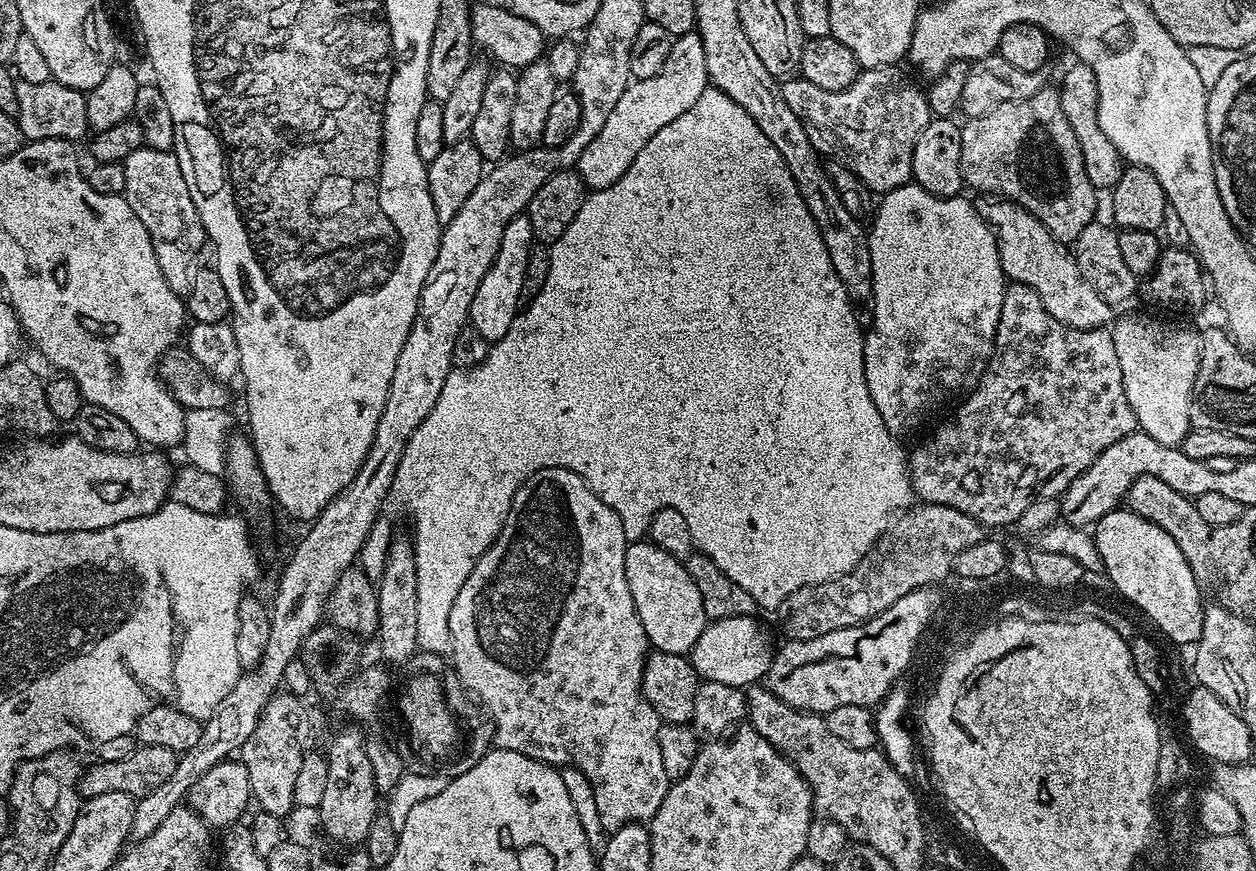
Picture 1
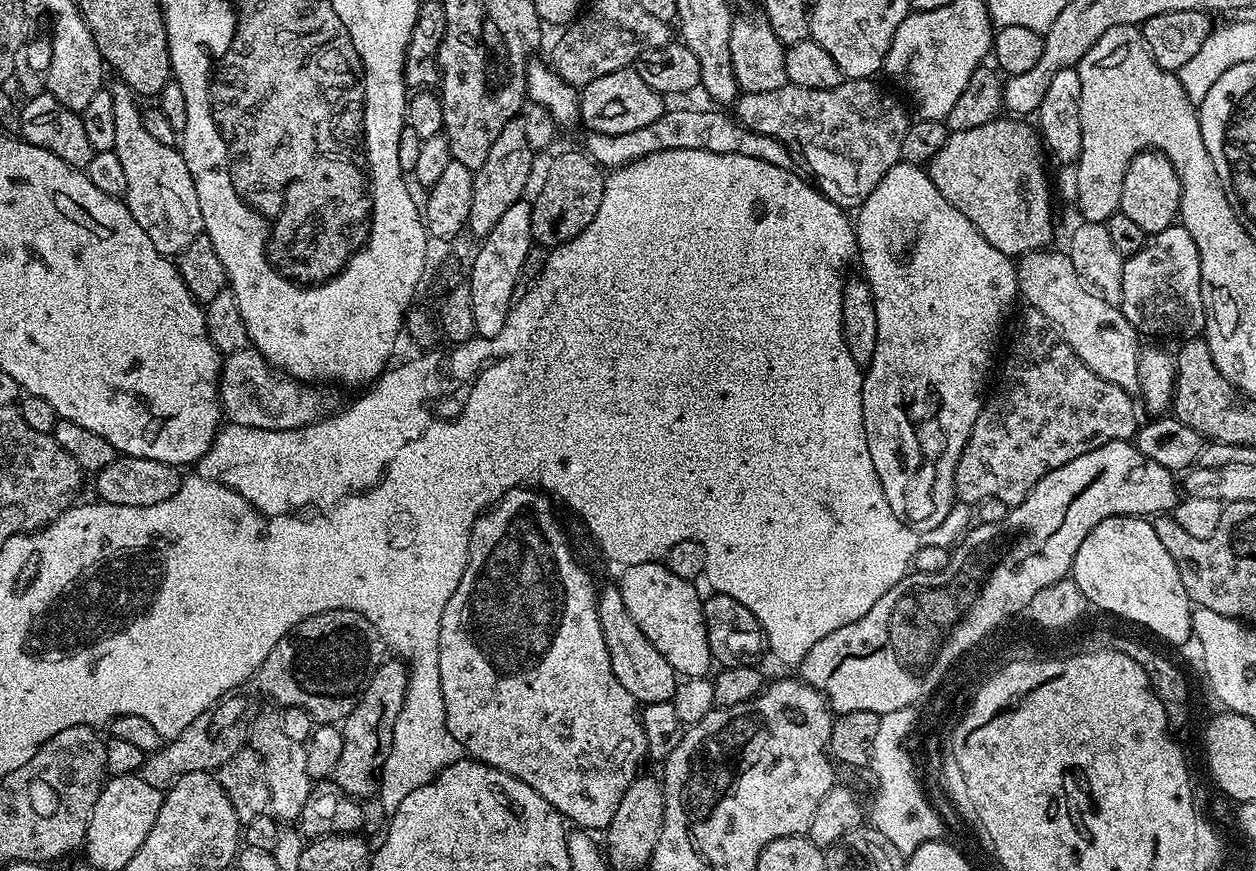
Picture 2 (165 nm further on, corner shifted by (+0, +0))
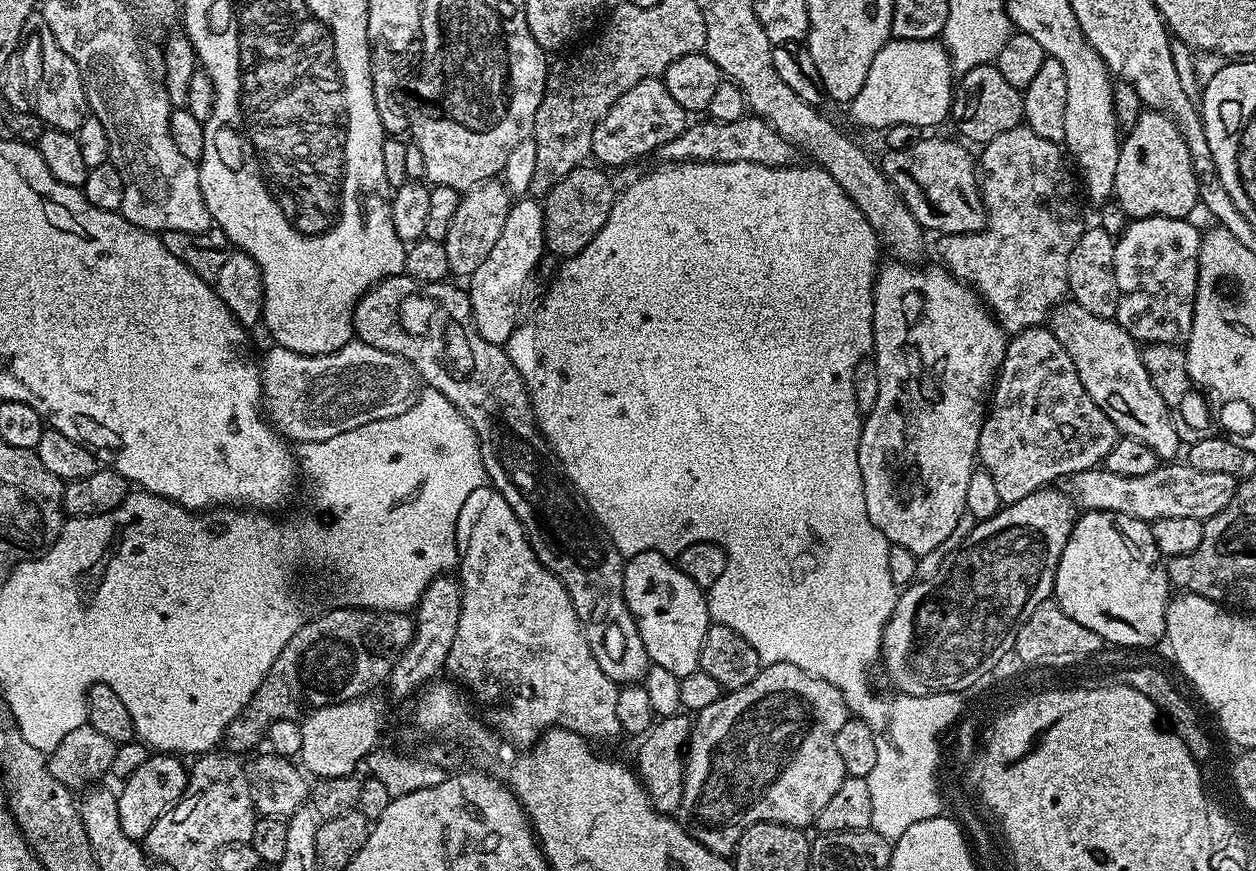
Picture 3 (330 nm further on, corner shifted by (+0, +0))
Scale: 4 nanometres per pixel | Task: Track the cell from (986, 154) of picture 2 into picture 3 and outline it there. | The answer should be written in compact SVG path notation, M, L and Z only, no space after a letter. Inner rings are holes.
M932 136L929 140L928 137L920 139L906 150L883 153L885 176L900 192L900 199L910 214L914 214L921 228L929 233L940 232L944 236L970 234L981 232L988 223L984 195L980 192L977 161L963 148L965 145L959 139L956 140ZM912 184L916 187L916 192L912 192Z

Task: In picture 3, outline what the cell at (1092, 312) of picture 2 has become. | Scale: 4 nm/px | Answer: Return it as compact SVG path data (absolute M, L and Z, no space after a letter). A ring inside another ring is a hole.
M1061 302L1050 317L1050 327L1066 354L1070 354L1070 362L1074 362L1078 378L1082 378L1082 386L1086 386L1090 398L1094 398L1110 422L1114 422L1117 433L1138 438L1138 442L1154 450L1161 461L1175 461L1179 457L1176 455L1182 452L1181 438L1166 402L1162 402L1162 394L1154 390L1154 382L1150 382L1150 374L1146 374L1146 366L1142 366L1141 345L1130 333L1115 319L1098 318L1074 302Z

